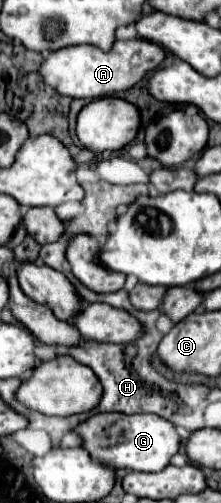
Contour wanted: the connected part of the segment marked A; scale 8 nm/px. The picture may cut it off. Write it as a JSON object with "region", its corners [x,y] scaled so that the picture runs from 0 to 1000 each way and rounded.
{"region":[[[652,78],[516,82],[498,101],[462,101],[425,89],[326,89],[235,101],[172,133],[172,149],[190,153],[199,169],[226,169],[271,189],[326,197],[443,197],[588,177],[670,141],[706,137],[733,125],[733,117],[742,117],[733,93]]]}

